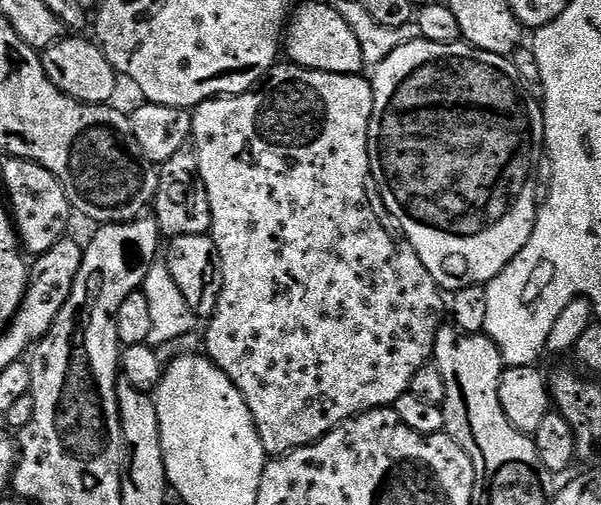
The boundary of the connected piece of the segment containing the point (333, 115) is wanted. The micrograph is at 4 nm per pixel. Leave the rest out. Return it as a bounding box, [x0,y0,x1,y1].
[192,62,444,458]

